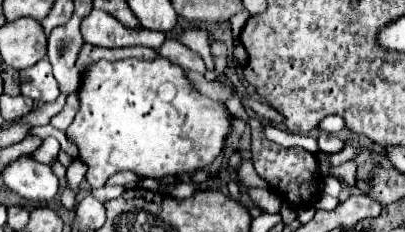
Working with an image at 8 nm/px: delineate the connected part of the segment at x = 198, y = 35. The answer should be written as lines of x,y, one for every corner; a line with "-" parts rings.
193,28
193,30
181,32
181,34
179,34
179,40
181,40
187,48
195,50
197,54
201,54
201,58
203,58
205,64
207,64
207,70
213,70
213,60
211,60
211,52
209,52
209,32
207,32
207,30
197,30
197,28

